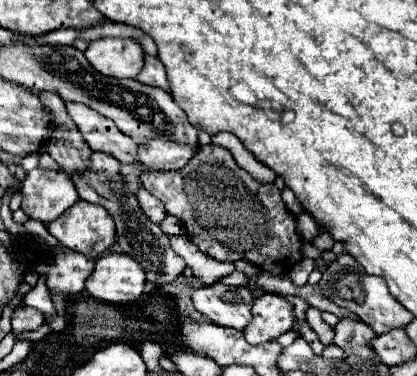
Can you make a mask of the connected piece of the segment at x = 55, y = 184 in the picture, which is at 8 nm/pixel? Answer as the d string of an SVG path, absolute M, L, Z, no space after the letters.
M35 168L27 174L21 196L23 212L43 224L59 218L65 208L71 208L79 200L75 184L67 174L61 170L53 172L43 168Z

